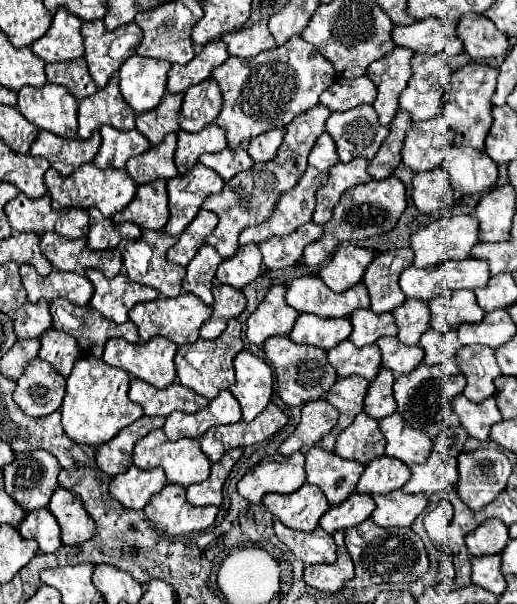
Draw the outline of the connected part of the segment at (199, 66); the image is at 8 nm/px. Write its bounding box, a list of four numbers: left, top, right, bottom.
[168,39,228,93]

